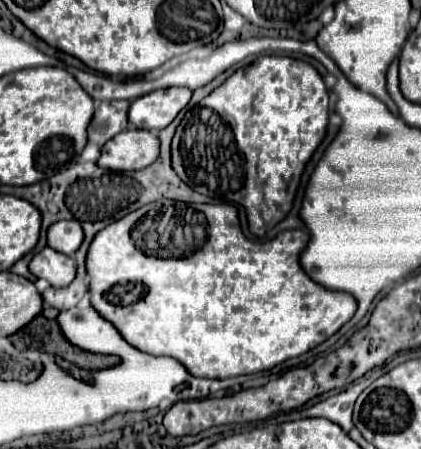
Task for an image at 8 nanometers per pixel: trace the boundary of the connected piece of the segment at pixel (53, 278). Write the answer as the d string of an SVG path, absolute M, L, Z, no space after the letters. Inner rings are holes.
M44 247L40 253L36 253L28 269L38 279L46 279L52 287L68 287L76 275L74 259L50 247Z

